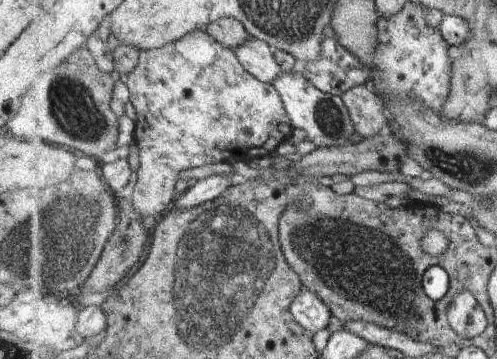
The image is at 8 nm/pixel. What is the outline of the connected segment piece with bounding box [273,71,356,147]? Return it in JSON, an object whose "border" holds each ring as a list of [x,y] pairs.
{"border":[[[283,71],[282,75],[274,80],[273,84],[282,96],[292,126],[304,130],[307,139],[313,142],[316,147],[343,146],[349,143],[349,136],[356,130],[342,96],[319,90],[301,72]]]}

